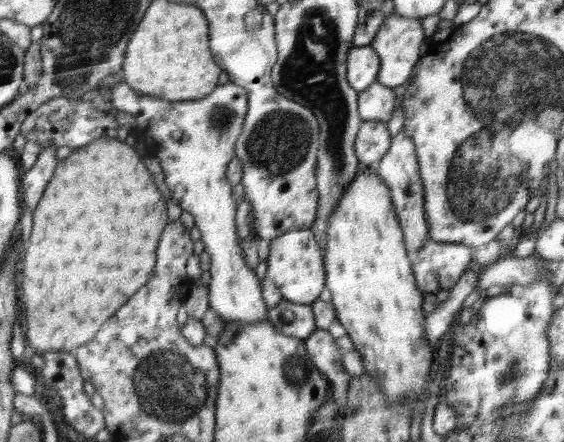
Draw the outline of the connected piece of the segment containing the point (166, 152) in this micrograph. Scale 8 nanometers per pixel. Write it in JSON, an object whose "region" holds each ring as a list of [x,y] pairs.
{"region":[[[125,81],[119,82],[115,87],[109,87],[112,104],[115,109],[131,113],[139,127],[148,132],[147,143],[155,149],[163,173],[165,183],[172,190],[172,200],[193,215],[195,227],[201,232],[200,240],[205,244],[204,251],[210,255],[211,282],[208,287],[210,307],[225,322],[255,323],[265,320],[265,311],[269,311],[265,300],[261,297],[261,284],[256,273],[253,273],[247,263],[243,261],[244,252],[239,247],[239,237],[235,233],[235,211],[237,203],[233,201],[231,190],[233,184],[226,178],[229,163],[235,155],[239,134],[242,133],[247,113],[249,113],[249,93],[246,89],[233,83],[218,85],[213,93],[189,101],[167,101],[157,99],[134,91]]]}

